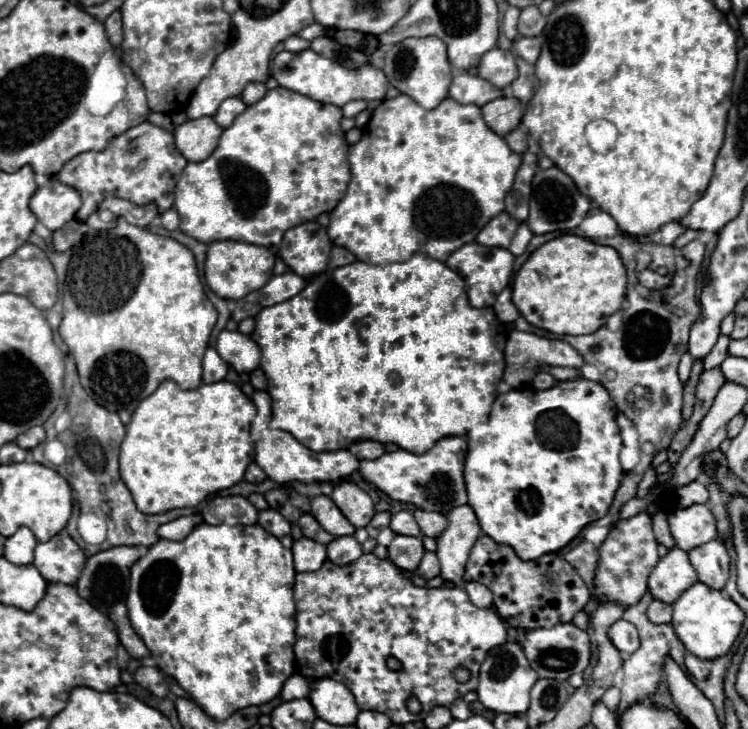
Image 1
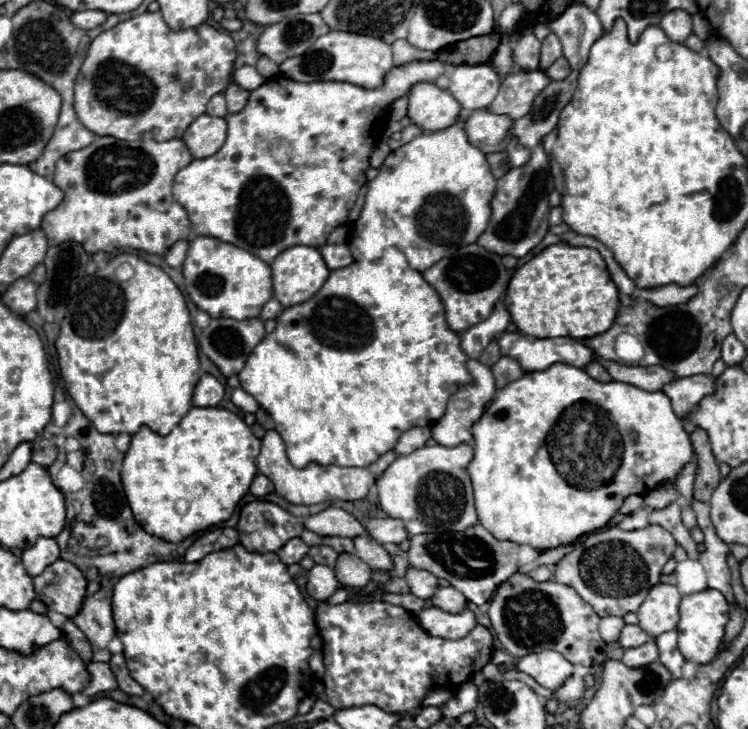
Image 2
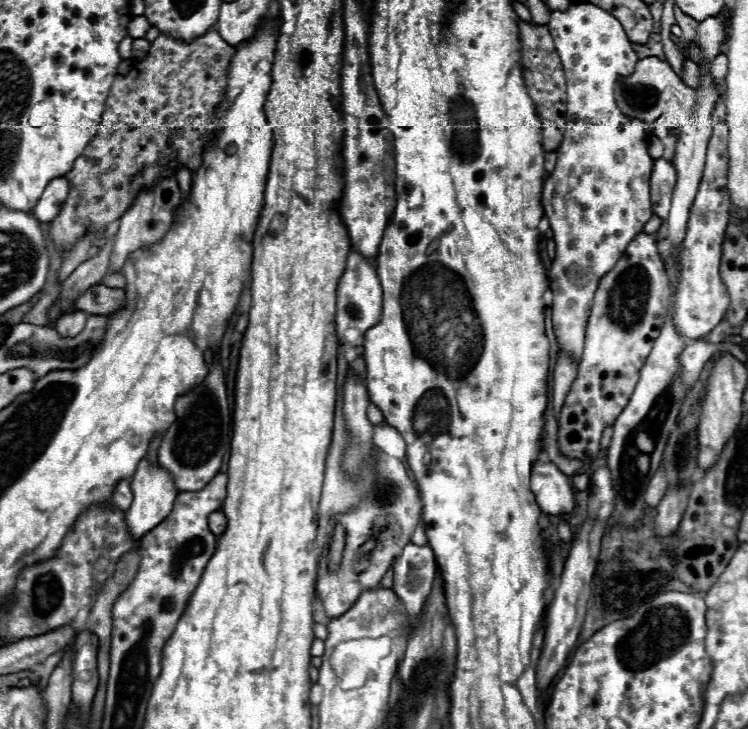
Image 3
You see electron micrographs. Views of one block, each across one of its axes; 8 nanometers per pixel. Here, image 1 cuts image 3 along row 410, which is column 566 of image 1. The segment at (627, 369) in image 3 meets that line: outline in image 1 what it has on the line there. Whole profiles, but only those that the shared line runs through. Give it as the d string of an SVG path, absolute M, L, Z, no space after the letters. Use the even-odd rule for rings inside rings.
M480 536L470 550L464 582L480 582L494 594L494 608L506 624L514 628L548 628L556 622L570 622L586 606L592 592L576 570L558 554L544 554L536 560L520 560L510 546L496 544L490 536Z

